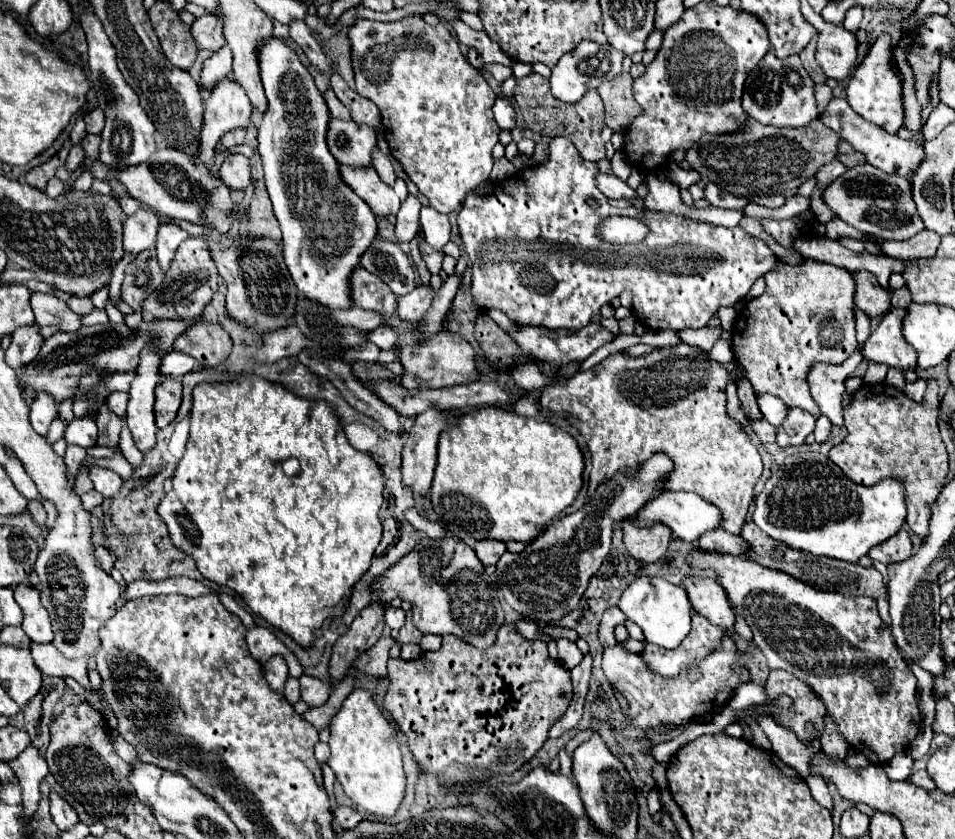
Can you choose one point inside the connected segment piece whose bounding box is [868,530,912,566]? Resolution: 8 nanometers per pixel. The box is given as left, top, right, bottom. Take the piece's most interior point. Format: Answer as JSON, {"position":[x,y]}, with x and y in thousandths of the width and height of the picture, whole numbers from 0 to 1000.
{"position":[940,653]}

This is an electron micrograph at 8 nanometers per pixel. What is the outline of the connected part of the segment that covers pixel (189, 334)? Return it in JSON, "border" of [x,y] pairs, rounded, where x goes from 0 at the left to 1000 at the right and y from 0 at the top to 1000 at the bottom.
{"border":[[[207,381],[203,391],[197,391],[191,400],[186,400],[182,417],[199,420],[199,424],[218,439],[237,431],[243,420],[243,405],[230,386]]]}

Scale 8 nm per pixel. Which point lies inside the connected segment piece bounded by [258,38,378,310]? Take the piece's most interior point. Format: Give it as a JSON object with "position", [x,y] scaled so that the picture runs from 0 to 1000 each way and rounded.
{"position":[341,271]}

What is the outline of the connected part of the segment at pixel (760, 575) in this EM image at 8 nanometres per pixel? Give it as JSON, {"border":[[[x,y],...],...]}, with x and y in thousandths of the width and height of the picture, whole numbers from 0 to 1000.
{"border":[[[727,653],[720,658],[718,667],[727,679],[750,679],[752,694],[760,703],[766,722],[787,749],[790,765],[800,777],[804,796],[823,799],[846,815],[861,832],[867,851],[877,863],[877,872],[888,882],[894,896],[905,899],[913,911],[926,911],[957,882],[961,863],[965,863],[959,837],[959,806],[940,777],[930,746],[921,739],[915,715],[905,710],[884,713],[875,706],[854,703],[823,682],[796,675],[781,663]]]}

